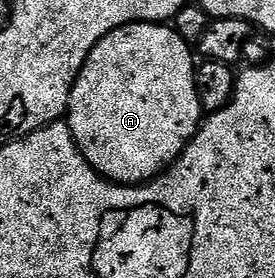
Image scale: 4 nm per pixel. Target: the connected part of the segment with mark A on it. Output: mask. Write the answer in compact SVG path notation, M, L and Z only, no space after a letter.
M132 23L107 33L91 49L69 98L67 122L83 157L112 183L136 185L169 170L203 122L190 44L164 23Z

